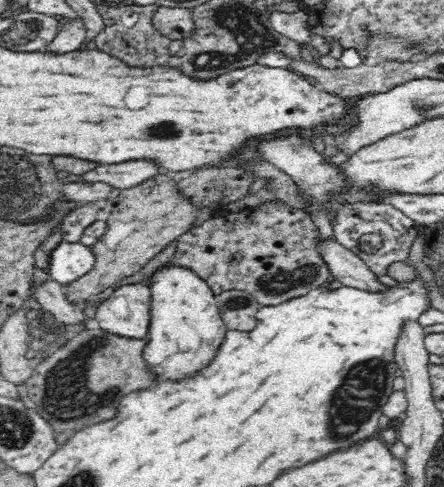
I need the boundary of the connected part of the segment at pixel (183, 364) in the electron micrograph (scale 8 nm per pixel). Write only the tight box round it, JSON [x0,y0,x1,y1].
[142,268,229,380]

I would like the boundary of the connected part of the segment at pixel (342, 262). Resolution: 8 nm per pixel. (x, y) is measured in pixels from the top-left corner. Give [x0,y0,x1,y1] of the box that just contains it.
[322,241,390,293]

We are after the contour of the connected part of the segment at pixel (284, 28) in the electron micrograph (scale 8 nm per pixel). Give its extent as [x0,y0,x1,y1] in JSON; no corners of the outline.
[268,9,312,46]

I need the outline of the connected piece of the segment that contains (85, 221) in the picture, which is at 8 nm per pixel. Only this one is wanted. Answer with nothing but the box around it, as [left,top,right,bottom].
[60,203,102,244]

